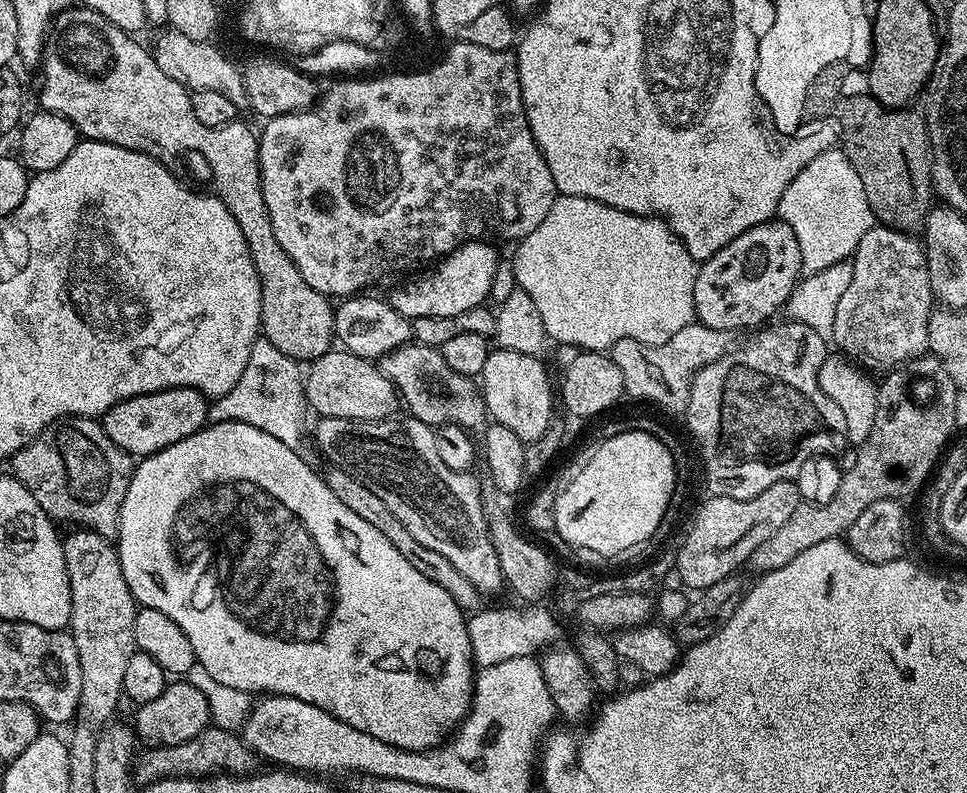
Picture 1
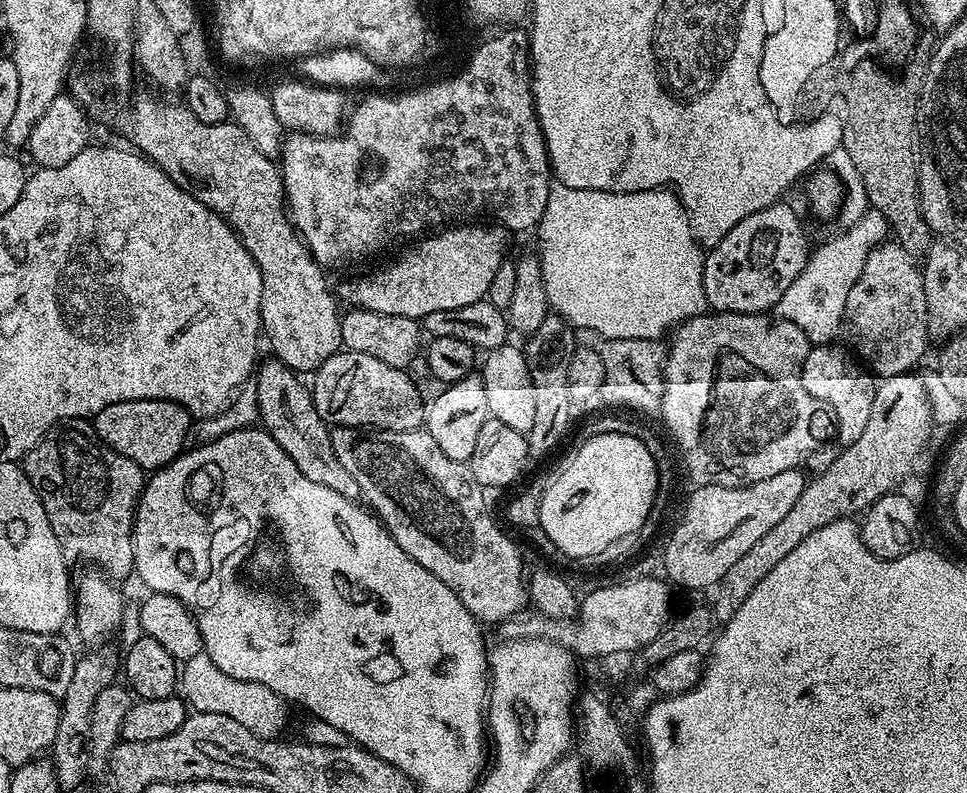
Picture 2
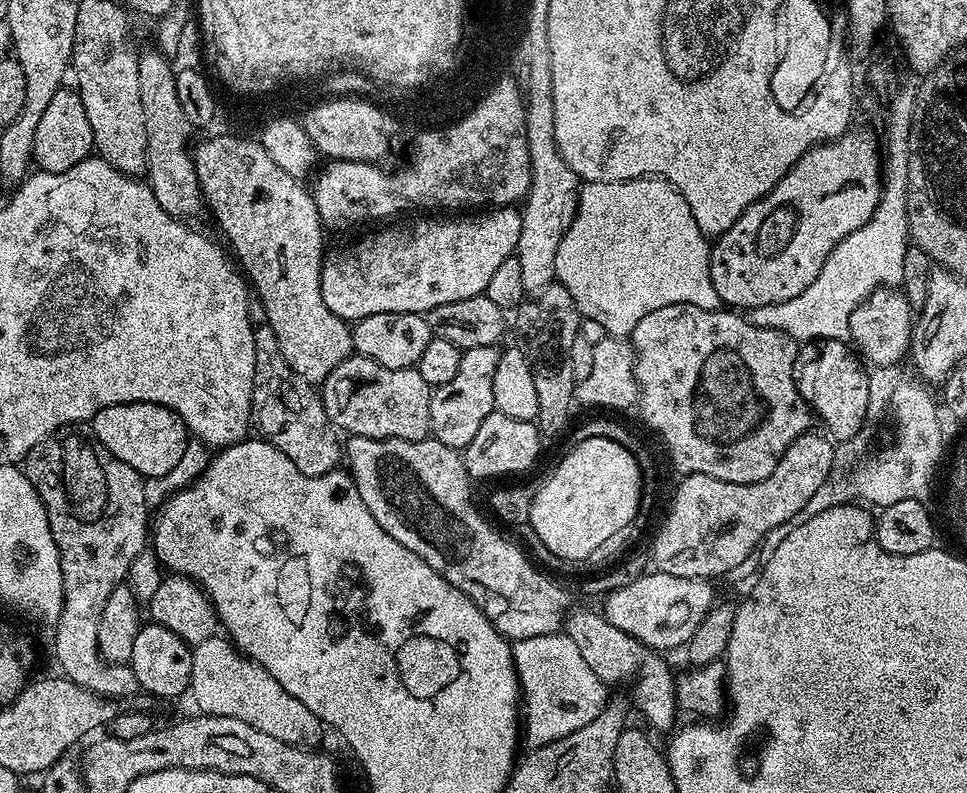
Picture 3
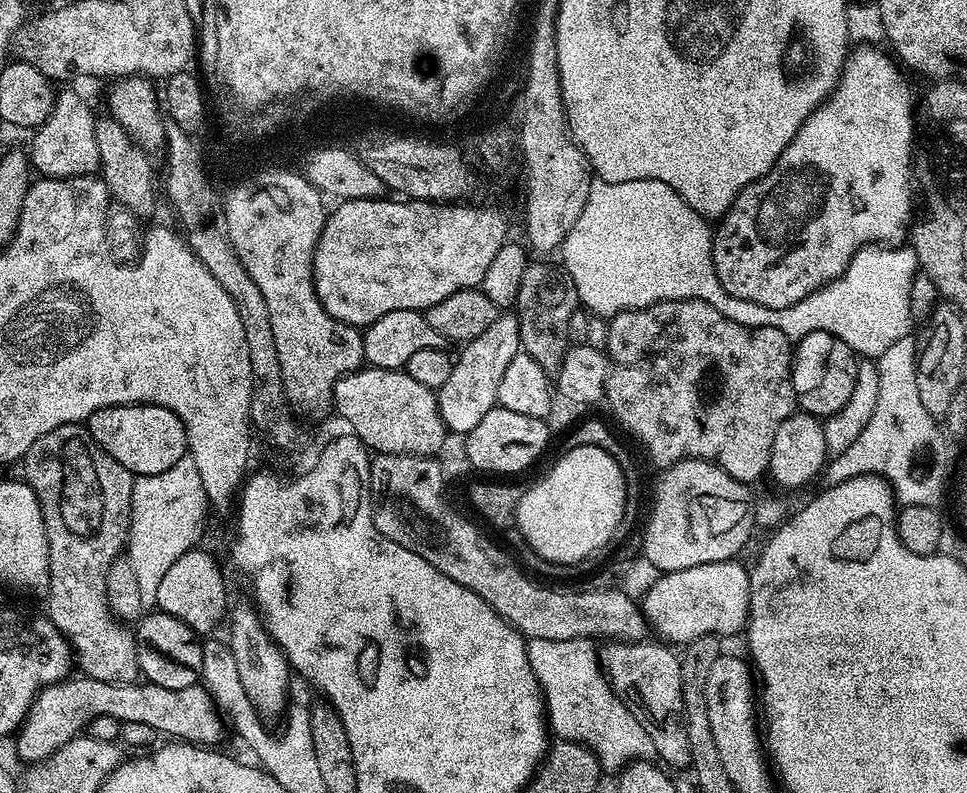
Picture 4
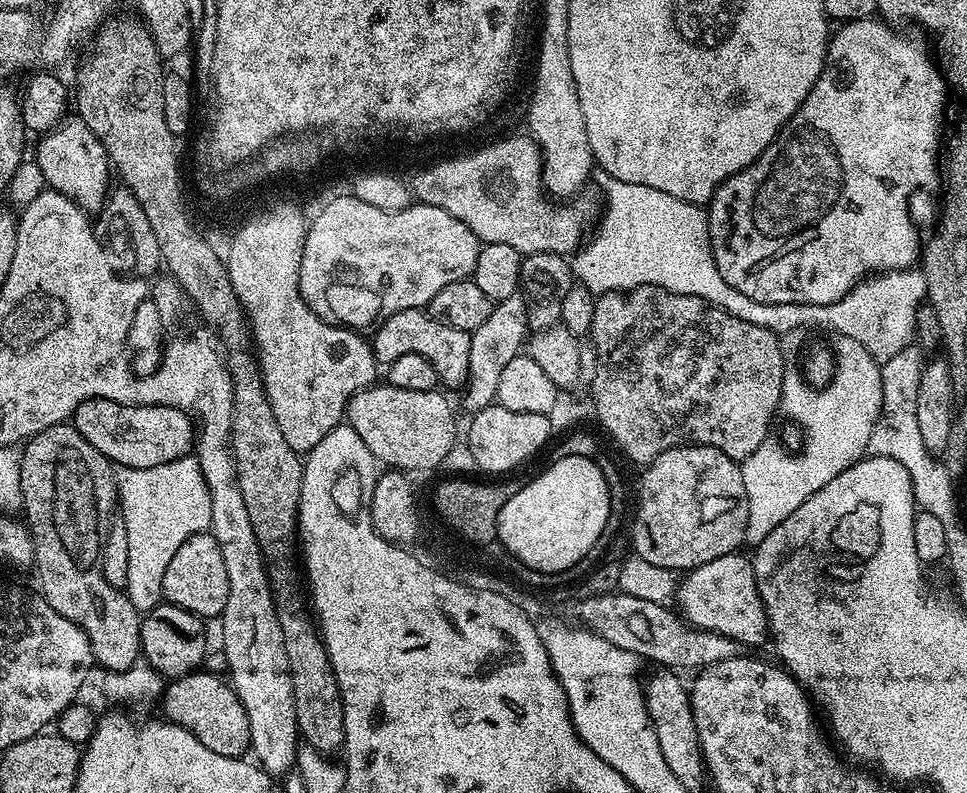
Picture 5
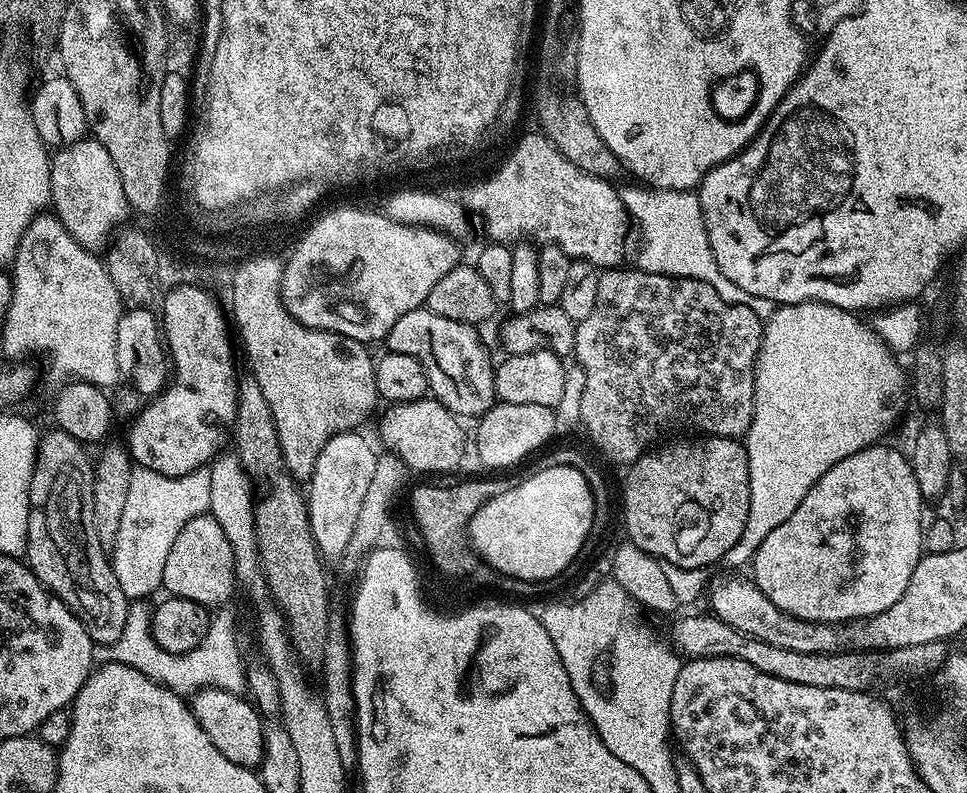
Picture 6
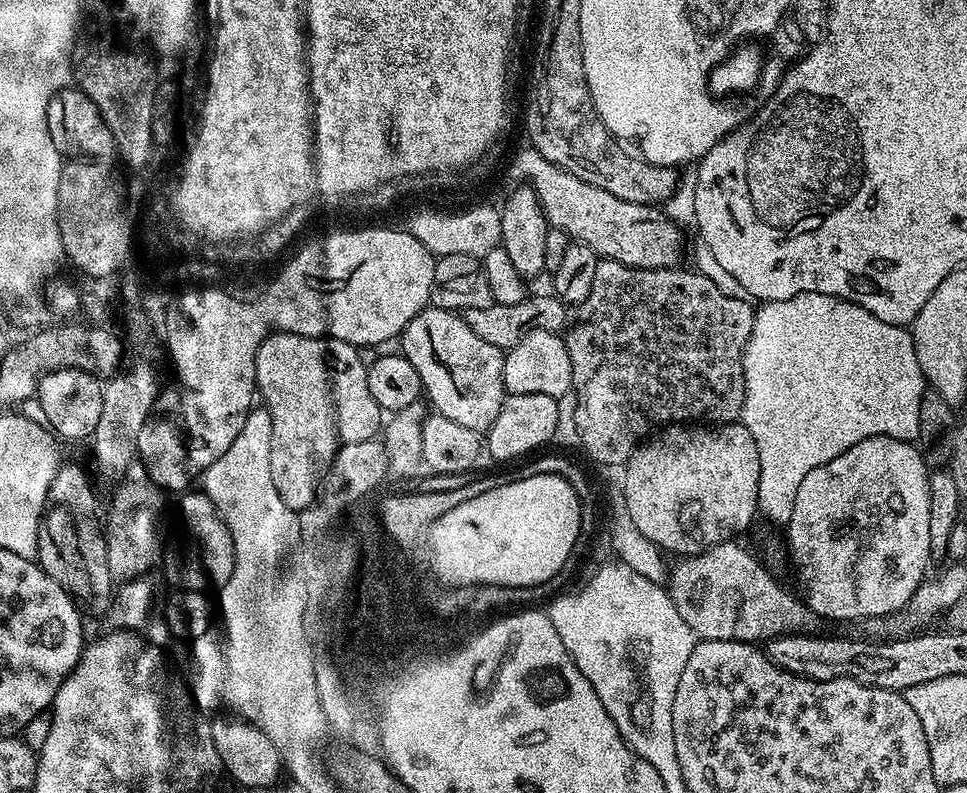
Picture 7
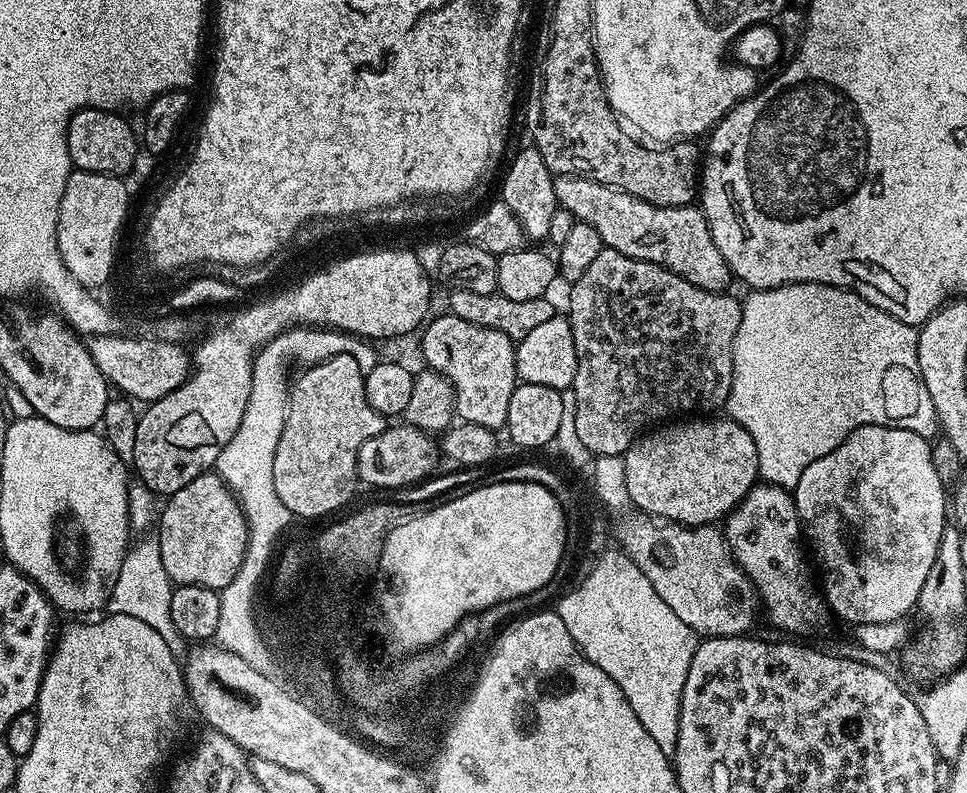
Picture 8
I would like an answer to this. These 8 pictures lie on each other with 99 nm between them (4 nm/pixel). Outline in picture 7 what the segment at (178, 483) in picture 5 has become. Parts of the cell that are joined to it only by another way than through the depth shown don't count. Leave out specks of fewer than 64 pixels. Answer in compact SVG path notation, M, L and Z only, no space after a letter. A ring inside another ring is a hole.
M135 460L132 462L131 466L127 468L126 475L123 476L123 478L117 483L117 486L115 487L115 494L114 498L112 500L112 508L110 510L110 516L107 520L106 518L106 527L104 530L105 533L105 540L107 542L107 565L110 567L110 574L112 578L115 581L118 582L125 582L134 580L139 577L143 577L144 575L147 575L150 571L148 571L155 563L156 565L159 563L159 560L162 556L162 548L160 552L160 520L162 518L162 510L164 508L164 498L165 496L163 494L163 491L157 487L155 483L149 478L148 471L145 470L144 464L141 463L139 460Z

